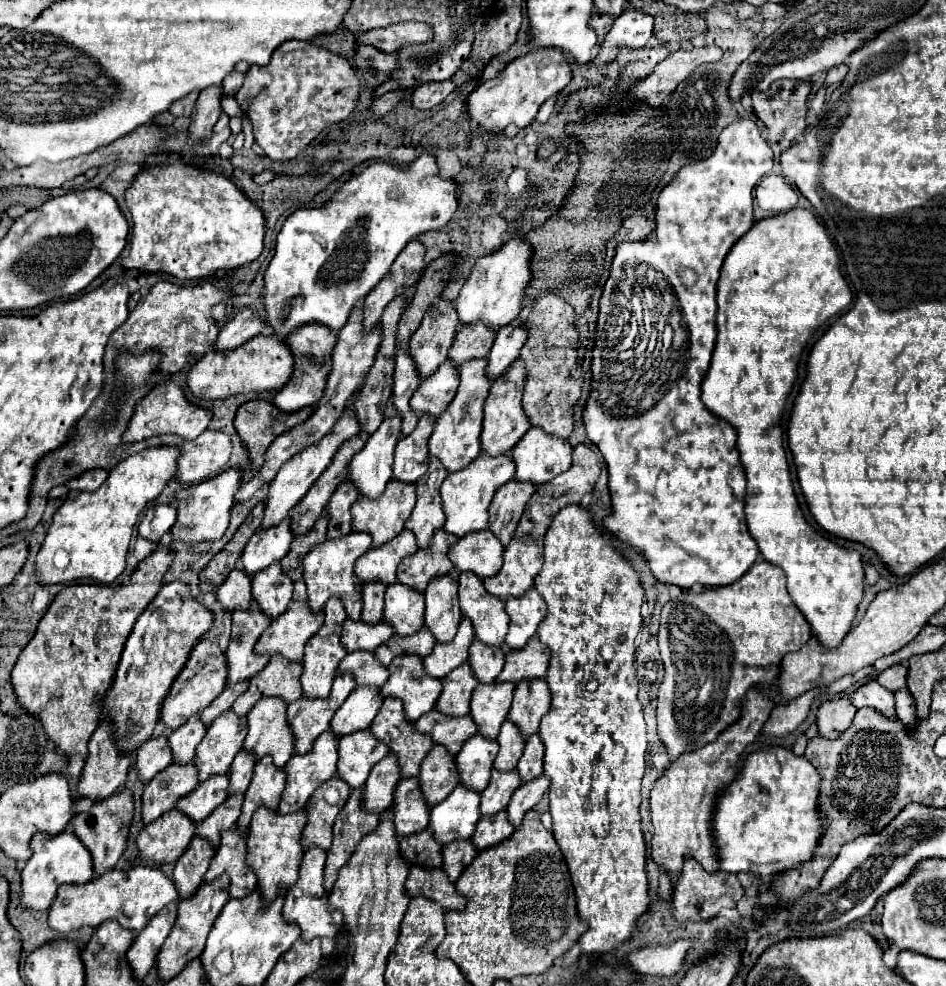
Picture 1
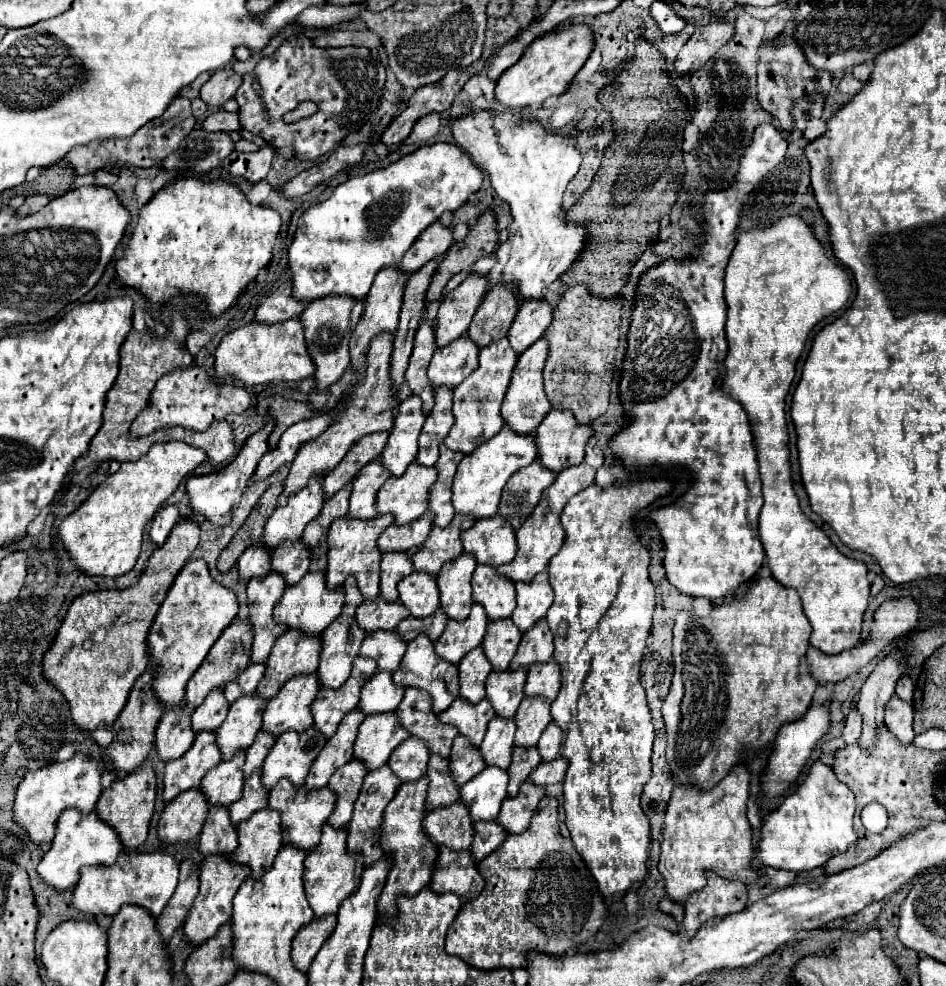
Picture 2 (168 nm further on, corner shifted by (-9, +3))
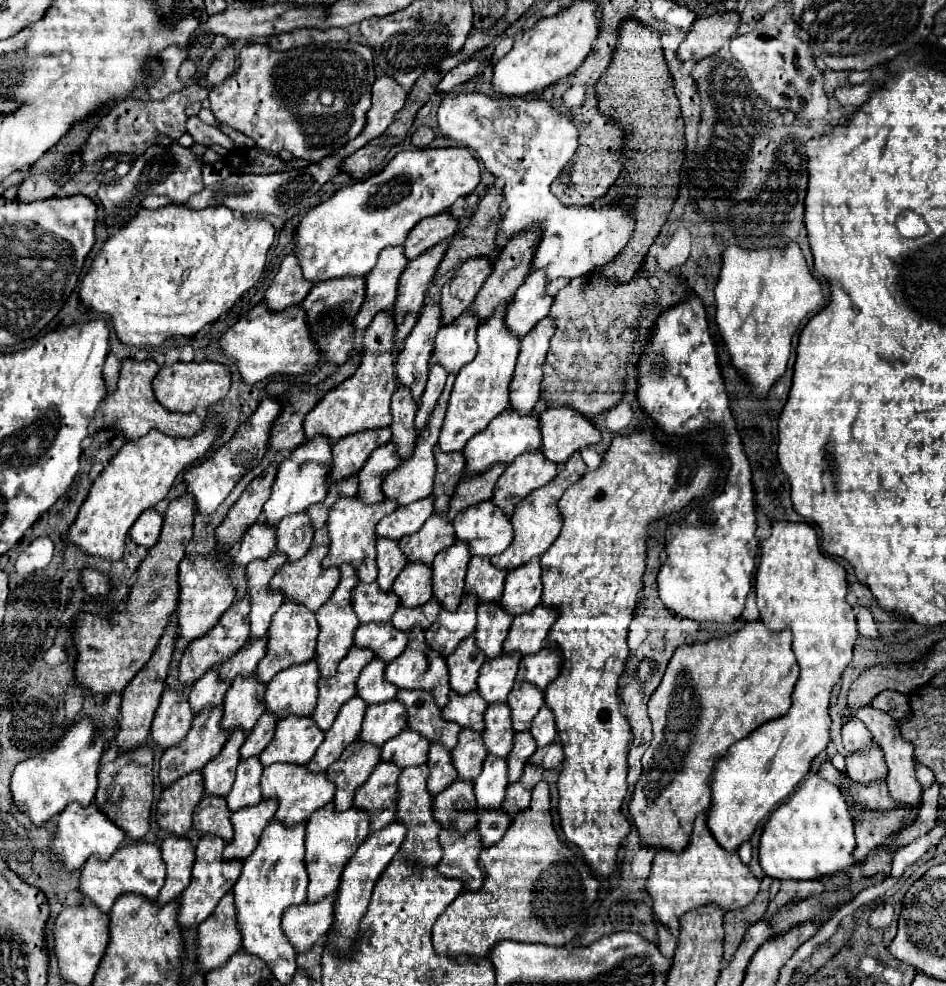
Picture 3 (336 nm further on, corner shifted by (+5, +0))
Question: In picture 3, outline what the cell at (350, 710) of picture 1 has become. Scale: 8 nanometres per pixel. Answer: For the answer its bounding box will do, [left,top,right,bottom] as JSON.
[358,659,398,703]

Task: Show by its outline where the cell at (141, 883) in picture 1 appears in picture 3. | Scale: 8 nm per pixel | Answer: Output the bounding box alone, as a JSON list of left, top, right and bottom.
[80,843,166,913]

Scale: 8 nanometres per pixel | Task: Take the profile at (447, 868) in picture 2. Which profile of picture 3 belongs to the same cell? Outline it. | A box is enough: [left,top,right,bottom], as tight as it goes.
[438,829,484,891]

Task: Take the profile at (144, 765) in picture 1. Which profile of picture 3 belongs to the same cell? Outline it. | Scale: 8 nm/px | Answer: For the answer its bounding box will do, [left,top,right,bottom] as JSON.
[152,689,194,749]

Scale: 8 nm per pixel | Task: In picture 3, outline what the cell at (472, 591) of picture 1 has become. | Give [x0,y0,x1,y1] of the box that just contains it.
[466,557,506,601]

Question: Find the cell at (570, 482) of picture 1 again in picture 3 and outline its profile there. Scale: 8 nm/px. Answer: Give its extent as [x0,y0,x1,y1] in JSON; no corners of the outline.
[492,453,586,569]

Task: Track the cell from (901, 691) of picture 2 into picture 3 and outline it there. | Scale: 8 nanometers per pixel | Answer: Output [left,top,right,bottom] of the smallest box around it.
[872,691,910,721]

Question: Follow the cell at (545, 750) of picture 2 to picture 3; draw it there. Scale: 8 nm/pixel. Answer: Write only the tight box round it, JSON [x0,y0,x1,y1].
[530,705,556,747]

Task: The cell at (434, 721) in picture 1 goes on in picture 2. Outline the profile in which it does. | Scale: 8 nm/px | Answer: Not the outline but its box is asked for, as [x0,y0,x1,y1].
[438,698,494,746]

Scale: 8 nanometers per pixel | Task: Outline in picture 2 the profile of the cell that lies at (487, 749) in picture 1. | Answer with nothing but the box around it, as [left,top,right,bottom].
[478,716,514,770]

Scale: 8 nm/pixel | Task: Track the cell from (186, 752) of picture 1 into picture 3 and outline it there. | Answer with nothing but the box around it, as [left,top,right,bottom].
[190,669,230,713]

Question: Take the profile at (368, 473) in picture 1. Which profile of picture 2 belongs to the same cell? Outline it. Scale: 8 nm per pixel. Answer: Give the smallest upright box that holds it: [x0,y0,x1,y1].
[378,396,424,476]

